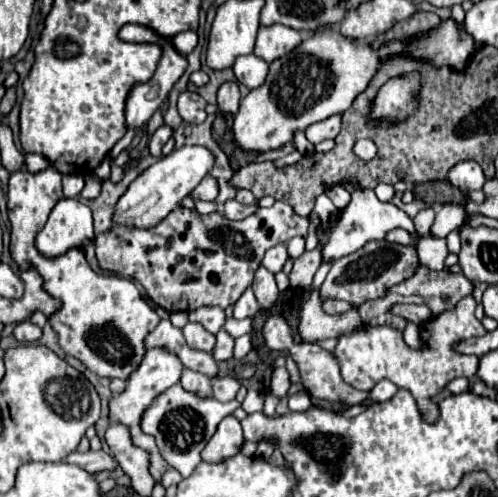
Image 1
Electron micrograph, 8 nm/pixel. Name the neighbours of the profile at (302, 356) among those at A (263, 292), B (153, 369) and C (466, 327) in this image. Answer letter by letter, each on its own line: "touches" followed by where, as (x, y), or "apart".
A: apart
B: apart
C: touches (343, 378)

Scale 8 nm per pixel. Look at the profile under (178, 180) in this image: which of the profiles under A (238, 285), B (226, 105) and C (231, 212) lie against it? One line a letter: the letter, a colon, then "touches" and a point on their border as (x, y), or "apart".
A: touches (146, 228)
B: apart
C: apart

